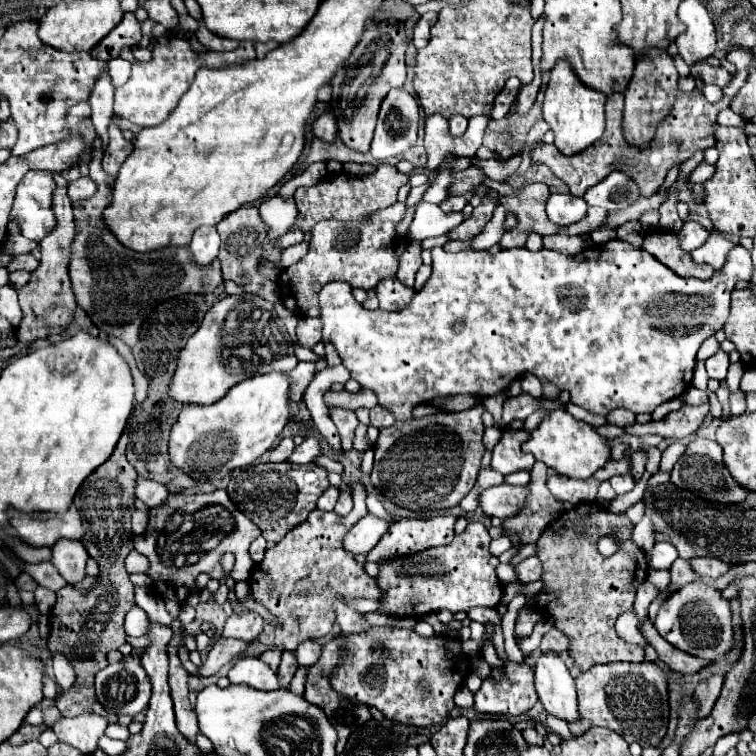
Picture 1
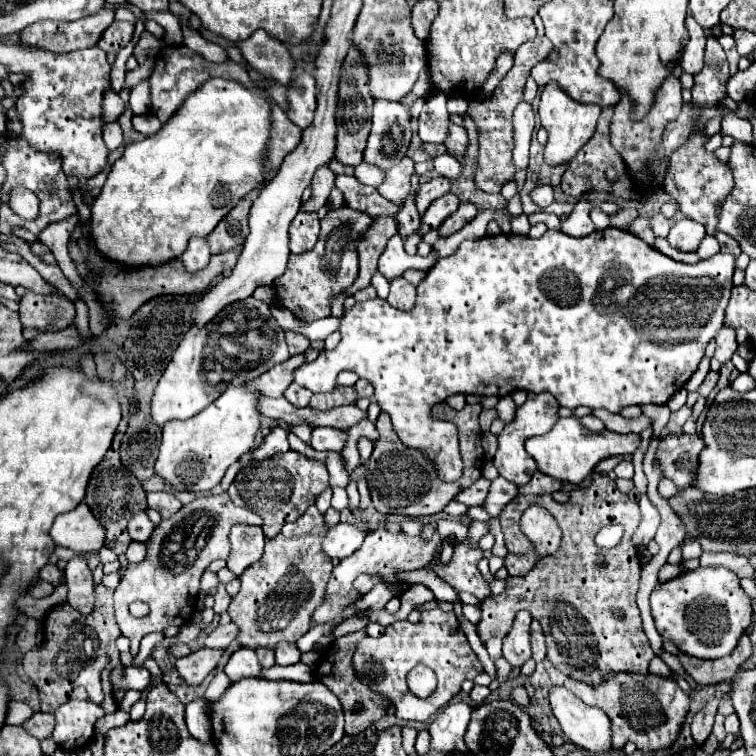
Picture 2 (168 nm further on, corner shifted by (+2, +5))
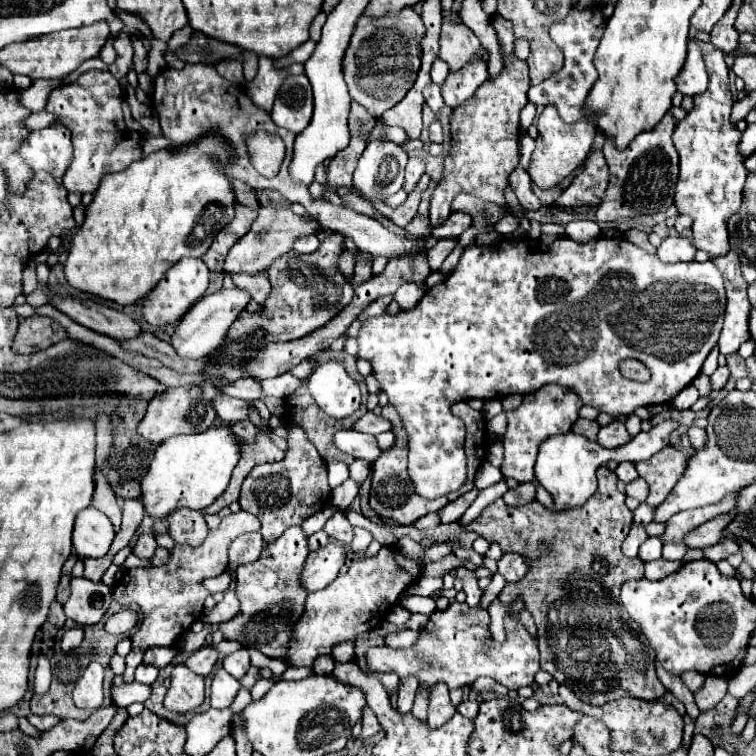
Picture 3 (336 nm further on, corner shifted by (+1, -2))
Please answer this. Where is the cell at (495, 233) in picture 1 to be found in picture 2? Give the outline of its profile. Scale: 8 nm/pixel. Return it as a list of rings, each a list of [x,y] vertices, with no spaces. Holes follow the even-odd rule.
[[[442,154],[434,158],[434,170],[441,176],[455,179],[461,175],[462,168],[455,158],[448,154]]]

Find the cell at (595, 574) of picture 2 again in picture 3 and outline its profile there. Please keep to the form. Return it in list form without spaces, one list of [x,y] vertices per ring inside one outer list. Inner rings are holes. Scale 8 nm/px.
[[[607,465],[597,469],[597,479],[599,489],[581,509],[557,513],[545,509],[539,501],[509,507],[503,503],[503,499],[497,499],[487,505],[477,519],[463,525],[463,529],[477,533],[489,543],[497,543],[505,553],[535,557],[529,573],[517,583],[507,583],[499,597],[503,603],[511,603],[515,597],[521,597],[527,611],[535,617],[543,671],[551,673],[557,683],[569,687],[581,701],[589,705],[605,705],[609,701],[617,701],[619,697],[637,697],[645,701],[661,699],[667,689],[661,685],[655,673],[653,649],[645,637],[641,637],[641,629],[629,621],[625,607],[619,603],[621,581],[643,577],[643,561],[629,559],[621,553],[621,543],[633,525],[633,513],[625,505],[625,493],[617,491],[617,475],[609,471]]]

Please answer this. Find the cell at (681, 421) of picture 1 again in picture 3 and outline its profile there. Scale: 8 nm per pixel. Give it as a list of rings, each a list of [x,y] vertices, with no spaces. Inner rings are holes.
[[[613,421],[607,427],[601,427],[601,431],[597,435],[597,443],[601,447],[607,447],[607,449],[621,447],[621,445],[625,445],[629,441],[631,441],[631,435],[627,433],[627,429],[625,429],[625,425],[621,421]]]

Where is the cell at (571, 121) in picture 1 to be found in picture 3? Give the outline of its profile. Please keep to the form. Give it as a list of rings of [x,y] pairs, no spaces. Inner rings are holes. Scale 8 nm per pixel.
[[[545,107],[545,111],[539,115],[537,129],[539,129],[539,137],[535,139],[535,151],[531,155],[531,163],[527,167],[527,173],[529,173],[535,187],[551,189],[559,181],[563,181],[569,173],[573,173],[587,159],[587,153],[589,153],[591,143],[597,135],[597,129],[585,119],[577,121],[573,125],[565,125],[557,117],[557,111],[553,111],[551,107]]]

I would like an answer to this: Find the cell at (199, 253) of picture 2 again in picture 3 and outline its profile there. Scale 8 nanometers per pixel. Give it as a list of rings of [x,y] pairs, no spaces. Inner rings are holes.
[[[185,257],[179,263],[175,263],[171,269],[165,271],[163,279],[157,283],[157,287],[145,297],[143,301],[143,309],[141,315],[149,325],[161,327],[161,325],[171,325],[177,323],[179,319],[183,319],[189,309],[205,295],[209,287],[209,269],[203,263],[203,259],[193,259],[193,257]]]

